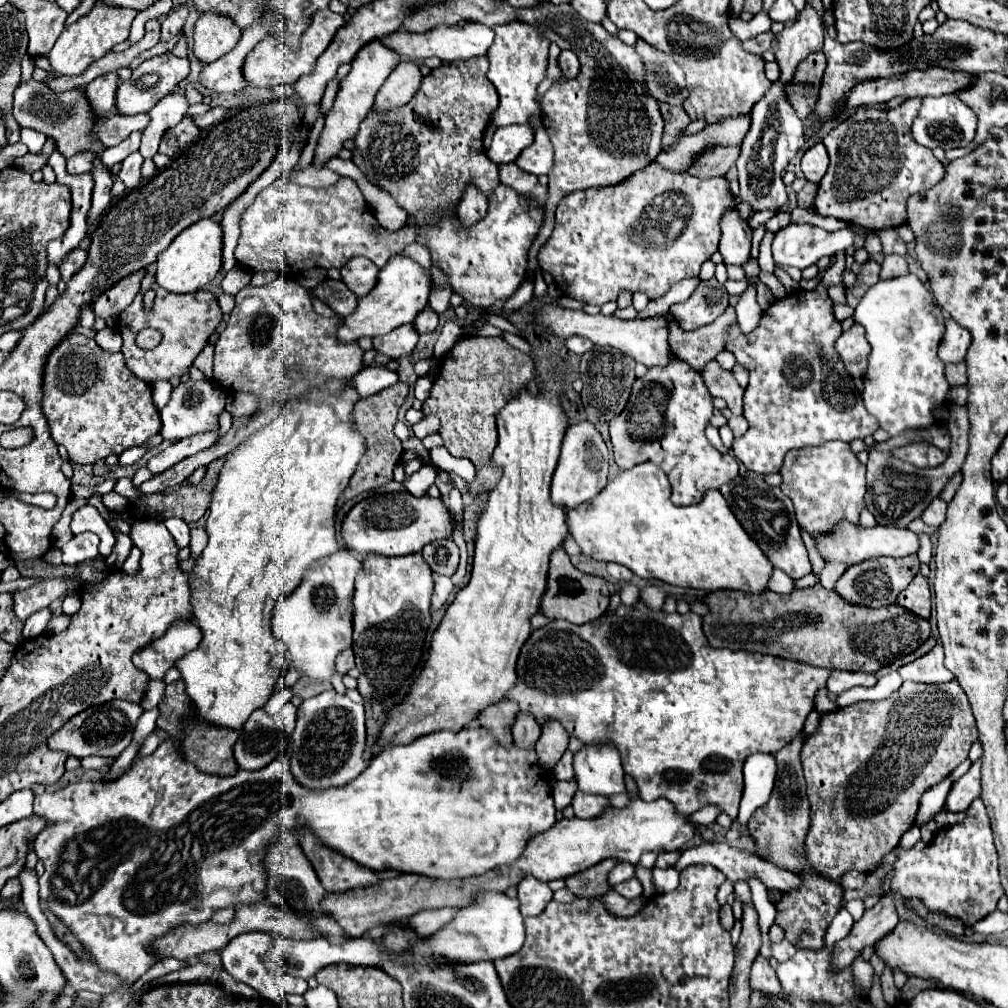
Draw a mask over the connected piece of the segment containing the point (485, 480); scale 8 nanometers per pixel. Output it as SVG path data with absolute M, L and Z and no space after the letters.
M461 337L457 345L447 353L447 359L441 359L439 365L439 377L431 387L429 399L423 403L425 415L437 415L441 419L441 431L439 435L445 441L447 451L453 457L467 457L475 463L477 479L471 483L473 491L491 491L497 481L501 479L501 469L493 465L493 449L497 445L497 427L495 427L495 415L497 411L513 399L525 385L529 385L535 379L535 365L533 359L515 347L511 347L501 337Z

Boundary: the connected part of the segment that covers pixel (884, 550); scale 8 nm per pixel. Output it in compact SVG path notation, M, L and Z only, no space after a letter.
M843 521L841 525L837 525L837 529L829 535L829 537L821 537L817 539L821 557L825 561L843 561L847 565L855 565L859 561L871 559L871 557L907 557L917 553L919 549L919 537L909 531L909 529L901 529L901 527L871 527L871 529L857 529L855 525Z

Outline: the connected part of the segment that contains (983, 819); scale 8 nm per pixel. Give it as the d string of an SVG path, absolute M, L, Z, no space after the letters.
M981 799L973 801L965 821L941 829L923 851L917 851L915 847L897 847L895 851L897 859L893 863L891 889L905 899L921 899L931 911L959 917L965 925L975 925L987 913L995 911L999 897L1005 893L997 873L997 851L989 817Z

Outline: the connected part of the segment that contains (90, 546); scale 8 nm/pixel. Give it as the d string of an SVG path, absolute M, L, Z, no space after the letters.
M81 533L75 535L71 541L67 541L61 551L63 551L63 565L77 565L85 559L93 559L99 555L99 537L95 533Z

